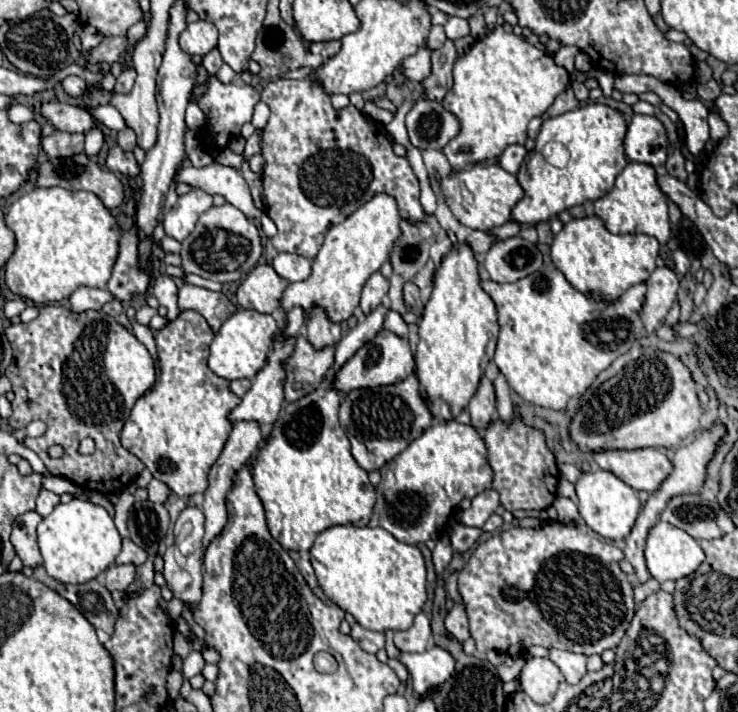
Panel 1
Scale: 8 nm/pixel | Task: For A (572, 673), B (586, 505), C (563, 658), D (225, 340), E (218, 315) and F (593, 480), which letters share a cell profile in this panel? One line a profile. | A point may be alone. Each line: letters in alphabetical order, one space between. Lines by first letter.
A C
B F
D
E

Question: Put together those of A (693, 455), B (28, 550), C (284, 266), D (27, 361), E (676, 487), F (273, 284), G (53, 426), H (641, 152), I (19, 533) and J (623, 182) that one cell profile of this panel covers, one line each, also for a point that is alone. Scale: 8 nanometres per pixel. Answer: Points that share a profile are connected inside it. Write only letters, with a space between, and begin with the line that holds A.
A E
B I
C
D G
F
H
J

